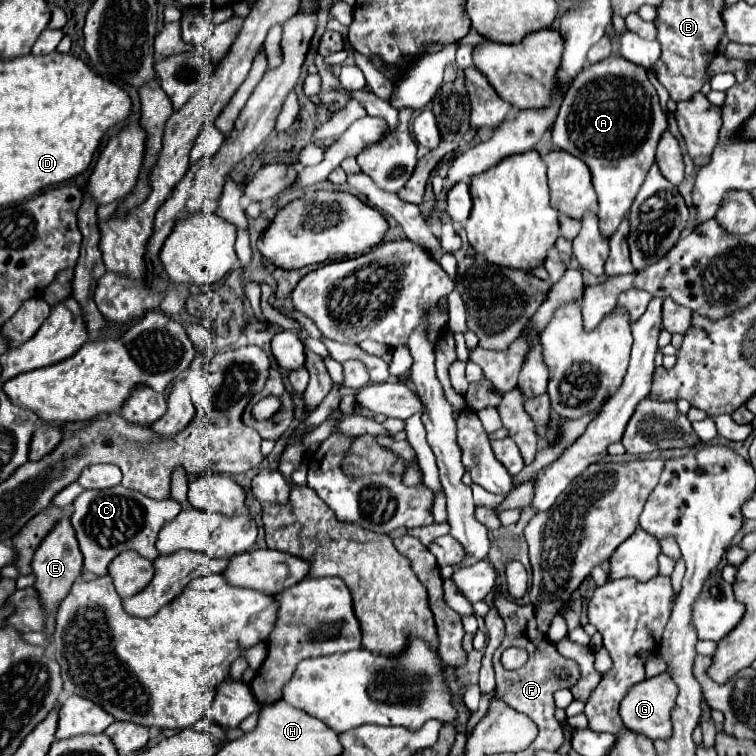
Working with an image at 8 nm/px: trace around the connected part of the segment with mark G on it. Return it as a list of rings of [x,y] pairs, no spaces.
[[[667,672],[641,680],[639,684],[635,684],[635,688],[631,688],[631,692],[627,692],[627,696],[623,698],[623,704],[619,706],[619,714],[623,718],[625,728],[645,734],[651,740],[669,738],[671,736],[669,714],[671,714],[671,708],[675,706],[675,698],[677,698],[677,686]]]

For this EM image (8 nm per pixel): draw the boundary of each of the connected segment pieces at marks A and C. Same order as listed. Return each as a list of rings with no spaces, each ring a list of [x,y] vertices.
[[[621,56],[587,64],[565,92],[555,128],[551,128],[553,142],[589,166],[599,198],[599,230],[605,238],[613,236],[627,218],[647,168],[655,162],[655,148],[665,130],[667,116],[647,72]]]
[[[121,484],[107,490],[83,490],[73,502],[71,524],[85,556],[85,570],[107,574],[109,562],[125,550],[137,550],[149,560],[159,556],[155,538],[165,524],[165,500],[151,500],[141,492],[123,488]]]

